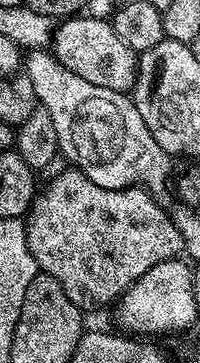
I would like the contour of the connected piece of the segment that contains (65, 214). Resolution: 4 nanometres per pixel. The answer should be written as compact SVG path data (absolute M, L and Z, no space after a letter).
M68 167L63 174L57 175L51 181L46 182L47 190L40 192L35 198L35 202L31 204L31 211L25 218L27 226L27 246L33 255L33 259L39 265L42 272L53 275L53 279L57 279L57 283L61 283L61 287L65 291L65 295L75 306L81 311L87 309L95 309L98 305L107 305L118 302L128 287L130 287L141 275L145 275L145 271L149 271L149 267L157 267L162 261L169 261L180 256L181 250L184 248L183 237L177 231L174 220L170 216L163 214L163 209L154 201L152 194L142 187L132 187L130 189L106 189L105 187L97 187L97 183L93 183L82 173L81 170L74 167Z

